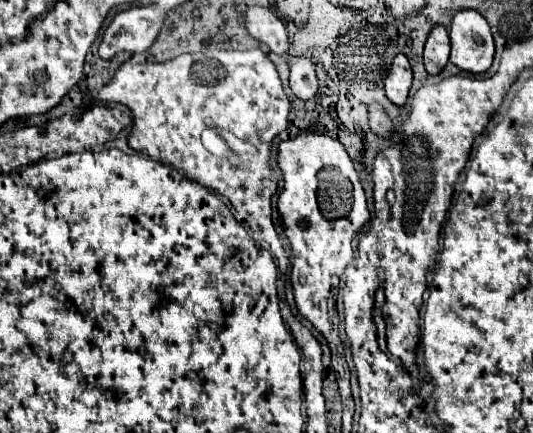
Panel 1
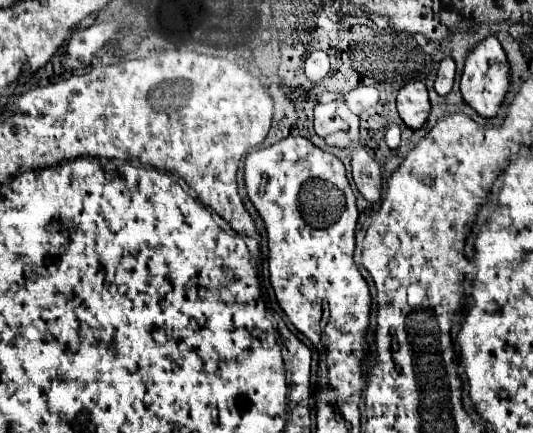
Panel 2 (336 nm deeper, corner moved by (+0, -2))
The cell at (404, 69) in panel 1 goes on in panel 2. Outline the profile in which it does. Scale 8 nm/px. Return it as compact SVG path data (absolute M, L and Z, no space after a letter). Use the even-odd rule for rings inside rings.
M412 81L398 93L398 113L400 119L410 129L420 129L430 113L430 101L426 85L420 81Z

